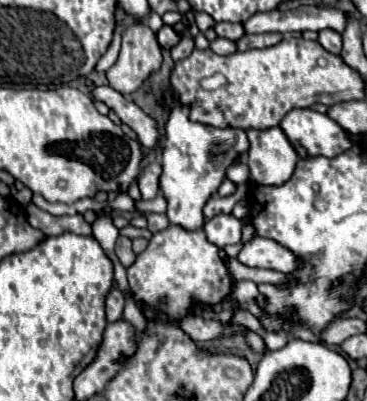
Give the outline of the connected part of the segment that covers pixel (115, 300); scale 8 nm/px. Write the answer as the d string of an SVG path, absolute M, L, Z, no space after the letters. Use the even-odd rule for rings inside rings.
M113 287L111 293L107 295L105 307L107 307L107 321L109 323L115 323L115 321L123 319L123 295L117 287Z

